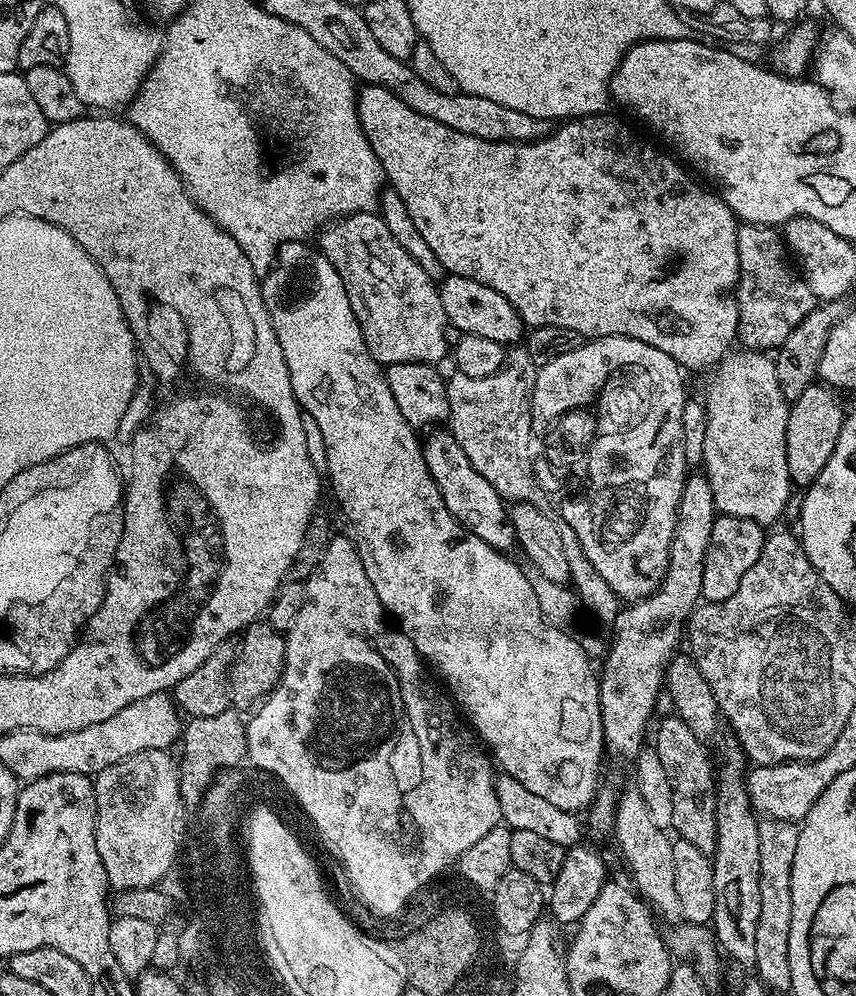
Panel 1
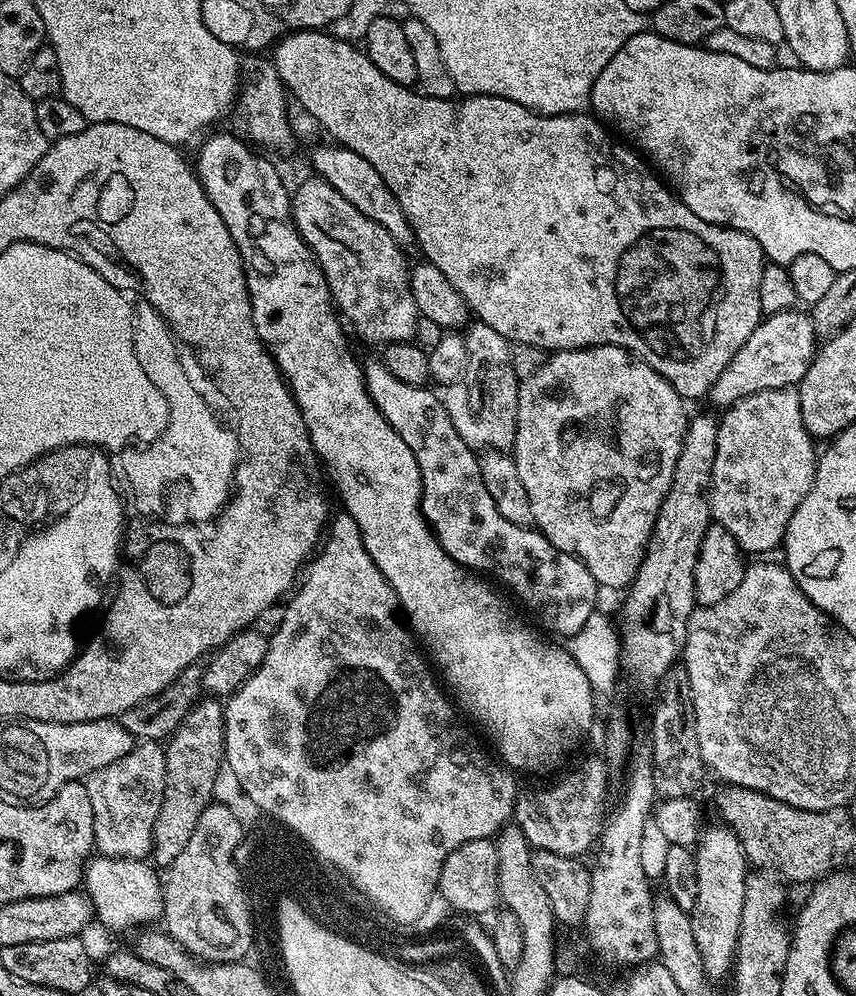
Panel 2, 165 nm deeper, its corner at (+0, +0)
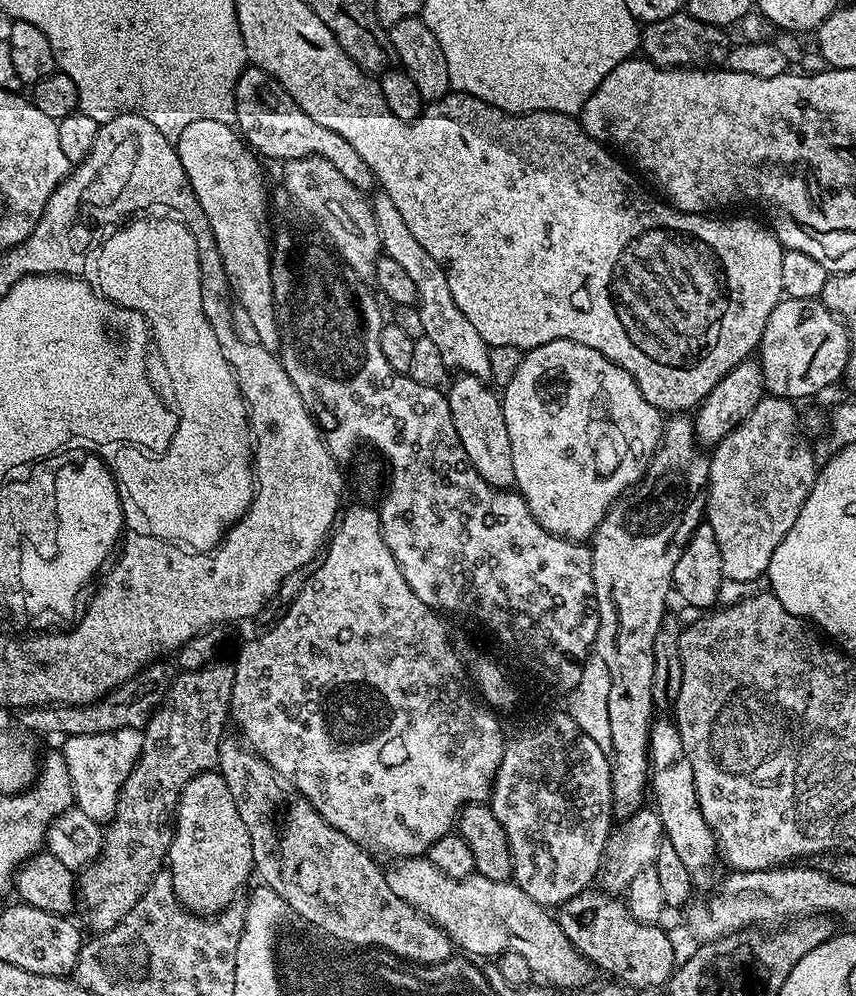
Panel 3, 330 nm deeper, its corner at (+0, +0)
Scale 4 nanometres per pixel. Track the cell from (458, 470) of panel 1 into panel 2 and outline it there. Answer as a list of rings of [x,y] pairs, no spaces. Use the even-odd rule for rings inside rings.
[[[382,362],[365,363],[363,370],[364,383],[368,386],[370,398],[378,406],[386,422],[394,426],[402,442],[410,446],[418,462],[422,478],[420,511],[428,521],[437,544],[444,548],[444,553],[465,570],[476,574],[489,572],[493,581],[501,580],[550,631],[557,632],[561,638],[578,634],[578,630],[586,626],[586,618],[590,618],[590,614],[598,608],[598,585],[583,560],[571,552],[558,550],[535,527],[515,524],[498,514],[498,506],[494,506],[490,490],[486,490],[482,482],[477,453],[460,437],[458,430],[454,430],[454,424],[450,422],[450,416],[444,409],[443,399],[437,393],[435,396],[431,387],[398,382],[398,378],[394,378],[394,374],[390,374]]]

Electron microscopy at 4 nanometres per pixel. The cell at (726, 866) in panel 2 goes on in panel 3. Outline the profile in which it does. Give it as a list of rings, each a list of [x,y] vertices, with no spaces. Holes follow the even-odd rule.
[[[660,714],[652,721],[648,730],[648,762],[650,765],[650,792],[656,795],[654,809],[660,816],[663,835],[674,846],[678,858],[682,858],[686,870],[690,870],[690,878],[697,889],[713,887],[712,875],[716,872],[716,860],[718,864],[718,849],[716,846],[716,835],[710,830],[706,818],[702,818],[702,812],[698,806],[698,794],[694,786],[694,770],[690,767],[690,758],[686,758],[686,746],[682,746],[682,738],[676,729],[675,719]]]

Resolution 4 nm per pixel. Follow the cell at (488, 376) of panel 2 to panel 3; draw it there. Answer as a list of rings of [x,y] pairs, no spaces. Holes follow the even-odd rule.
[[[373,195],[370,203],[374,218],[378,222],[383,255],[394,258],[394,262],[399,262],[406,269],[406,274],[410,274],[410,279],[414,281],[416,304],[420,310],[424,336],[430,338],[434,346],[438,346],[439,352],[442,353],[442,362],[446,362],[450,370],[465,376],[477,376],[478,379],[487,381],[490,377],[488,343],[482,338],[482,334],[478,334],[478,330],[474,330],[466,314],[458,310],[450,294],[450,282],[446,282],[443,266],[434,262],[434,258],[426,254],[426,250],[422,250],[422,245],[414,238],[414,234],[410,234],[410,226],[406,226],[402,214],[398,214],[398,206],[394,206],[394,202],[390,202],[388,196]]]

